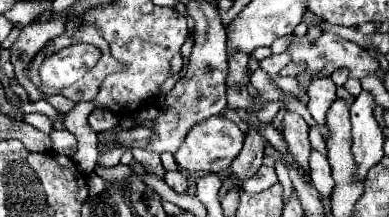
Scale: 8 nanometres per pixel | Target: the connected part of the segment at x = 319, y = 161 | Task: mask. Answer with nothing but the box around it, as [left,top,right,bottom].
[310,150,332,198]

